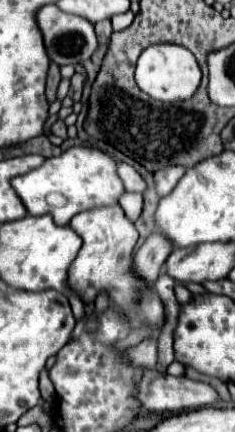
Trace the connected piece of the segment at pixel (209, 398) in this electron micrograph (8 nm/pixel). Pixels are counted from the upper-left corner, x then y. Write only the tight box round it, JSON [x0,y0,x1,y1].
[135,369,219,413]

